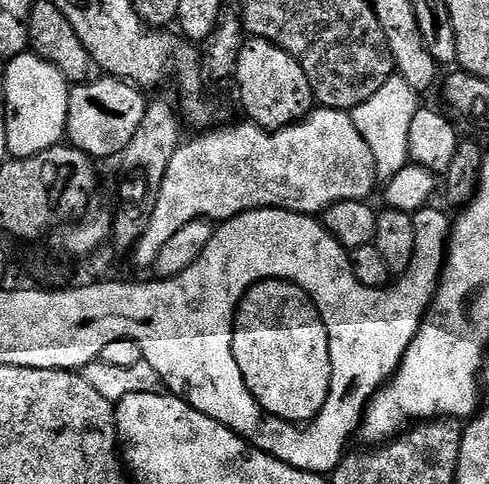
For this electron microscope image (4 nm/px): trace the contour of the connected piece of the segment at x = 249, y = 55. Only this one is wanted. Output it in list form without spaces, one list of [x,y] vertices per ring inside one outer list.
[[[259,37],[243,40],[232,81],[238,84],[242,109],[250,116],[247,118],[262,129],[273,131],[295,125],[306,118],[316,105],[308,75],[304,75],[304,67],[300,67],[300,63],[296,63],[288,51]]]

